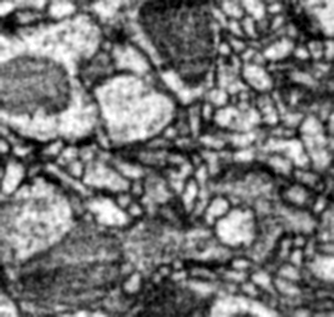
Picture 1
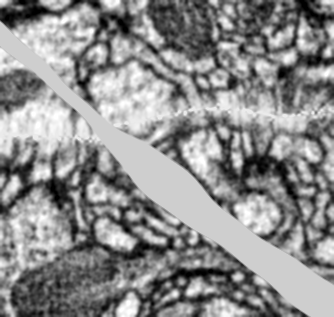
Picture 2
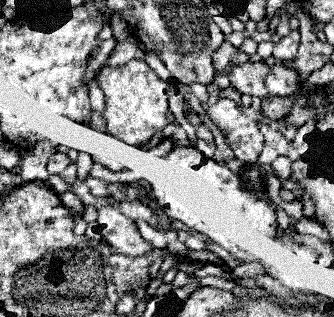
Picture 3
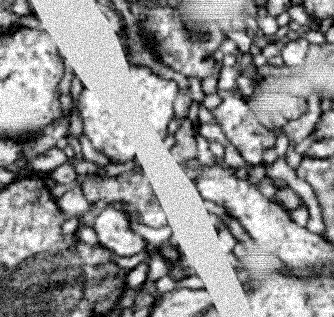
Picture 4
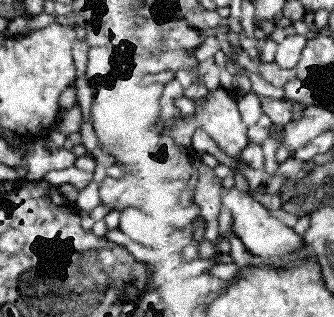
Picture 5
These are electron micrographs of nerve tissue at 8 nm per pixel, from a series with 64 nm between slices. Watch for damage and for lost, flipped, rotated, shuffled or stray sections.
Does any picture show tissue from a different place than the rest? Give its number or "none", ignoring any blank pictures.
none

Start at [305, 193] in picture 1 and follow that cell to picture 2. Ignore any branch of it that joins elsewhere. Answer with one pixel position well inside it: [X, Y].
[303, 190]

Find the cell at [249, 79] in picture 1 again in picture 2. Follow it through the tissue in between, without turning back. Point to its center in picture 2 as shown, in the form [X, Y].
[267, 74]

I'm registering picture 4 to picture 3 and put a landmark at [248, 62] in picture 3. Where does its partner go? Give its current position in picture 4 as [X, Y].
[255, 63]

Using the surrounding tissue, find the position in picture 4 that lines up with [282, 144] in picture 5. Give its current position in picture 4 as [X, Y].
[299, 142]

